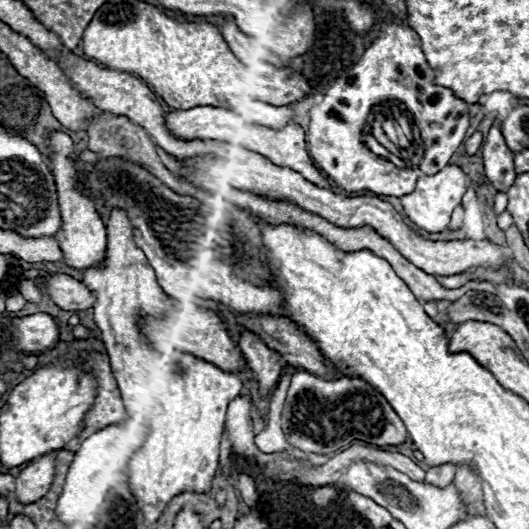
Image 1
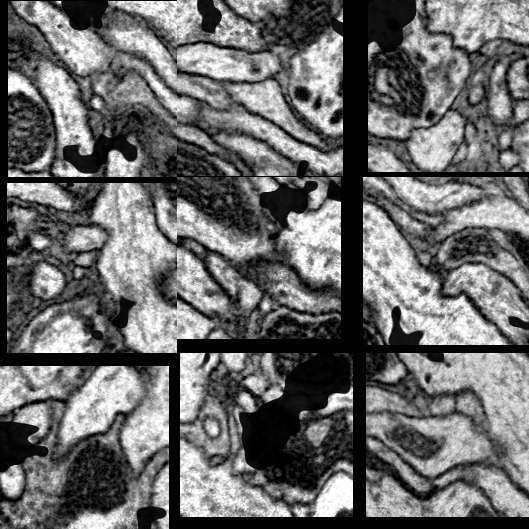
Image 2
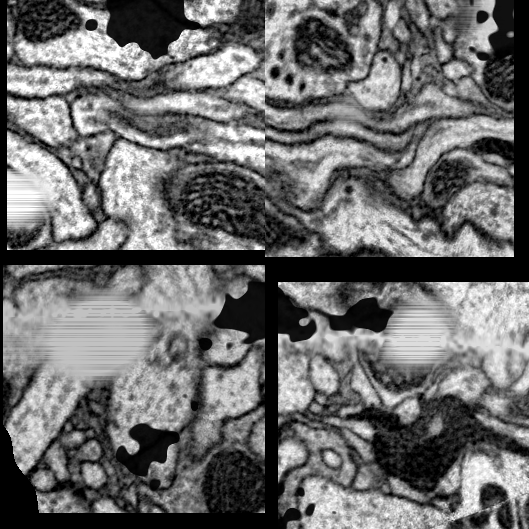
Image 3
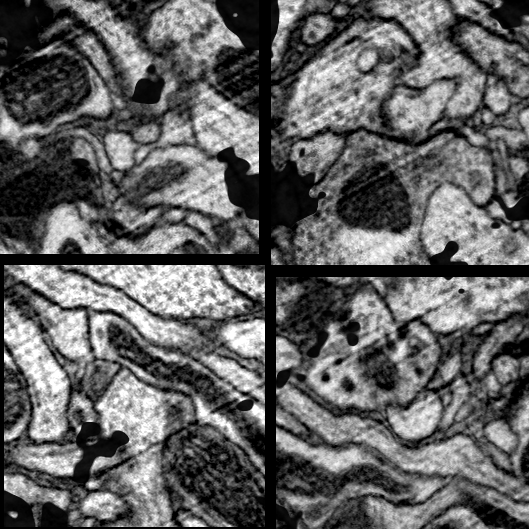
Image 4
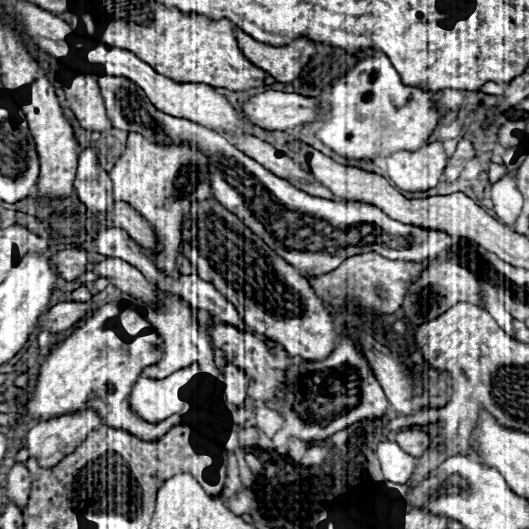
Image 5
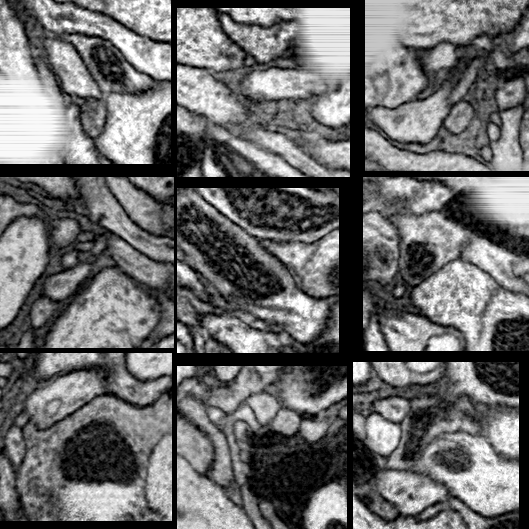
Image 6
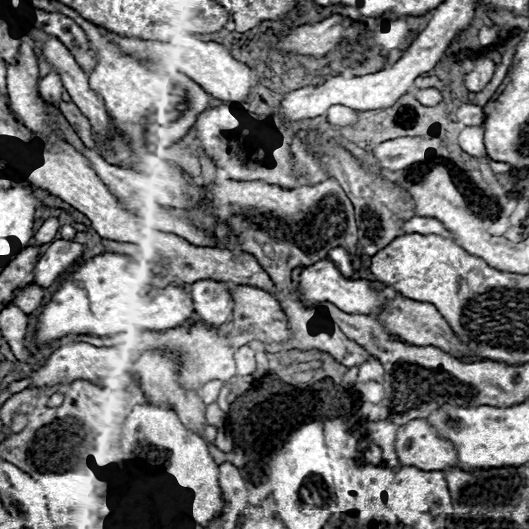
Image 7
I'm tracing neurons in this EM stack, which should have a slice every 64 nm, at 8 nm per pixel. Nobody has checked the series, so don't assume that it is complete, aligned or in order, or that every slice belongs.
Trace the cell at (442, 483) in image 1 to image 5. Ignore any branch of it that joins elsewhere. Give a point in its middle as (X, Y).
(417, 443)

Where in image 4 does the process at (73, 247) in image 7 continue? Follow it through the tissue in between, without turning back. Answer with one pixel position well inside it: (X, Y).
(318, 27)

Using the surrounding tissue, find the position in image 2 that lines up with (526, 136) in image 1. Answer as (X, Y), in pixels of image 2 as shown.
(527, 81)

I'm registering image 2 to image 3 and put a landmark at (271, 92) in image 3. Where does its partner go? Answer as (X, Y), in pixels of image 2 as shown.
(310, 111)

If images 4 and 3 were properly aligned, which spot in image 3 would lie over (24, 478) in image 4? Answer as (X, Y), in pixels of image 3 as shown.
(58, 275)

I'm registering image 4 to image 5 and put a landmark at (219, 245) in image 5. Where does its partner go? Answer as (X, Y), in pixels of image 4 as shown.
(211, 477)

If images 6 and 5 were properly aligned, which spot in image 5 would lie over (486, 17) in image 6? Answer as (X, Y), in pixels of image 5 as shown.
(491, 62)

